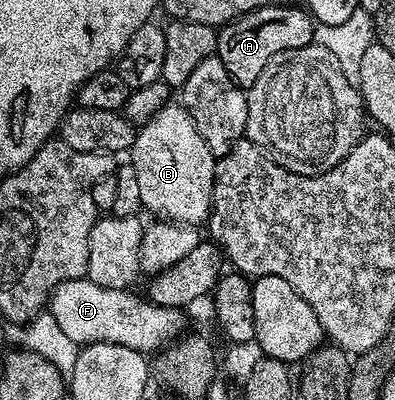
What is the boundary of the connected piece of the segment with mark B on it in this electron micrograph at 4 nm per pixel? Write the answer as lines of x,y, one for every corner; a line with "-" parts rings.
168,105
148,123
142,124
135,132
135,144
129,152
129,165
137,173
137,185
141,192
142,210
152,211
152,216
163,221
186,223
188,225
206,224
211,214
213,189
215,188
215,165
217,156
205,145
205,137
197,133
193,117
182,105

